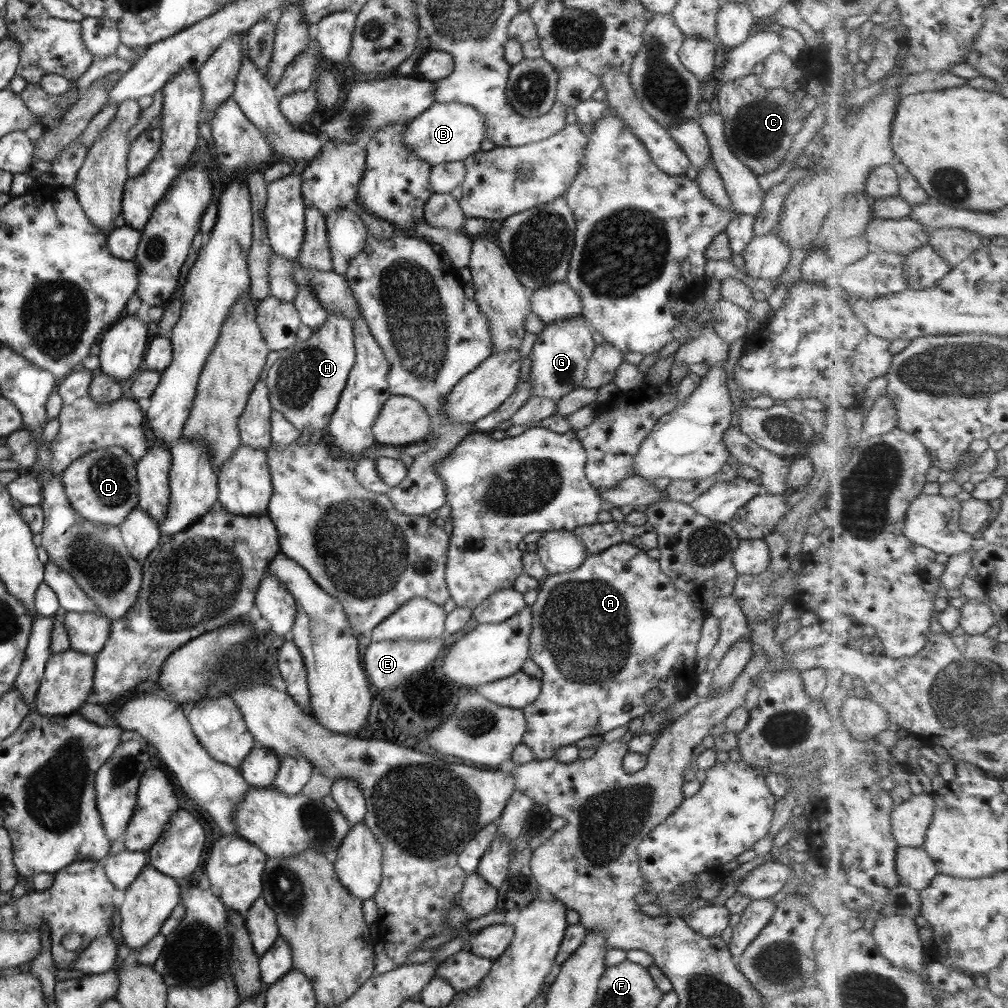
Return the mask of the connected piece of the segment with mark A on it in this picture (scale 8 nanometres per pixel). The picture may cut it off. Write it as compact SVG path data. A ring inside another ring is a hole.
M619 543L608 546L600 553L587 554L585 560L575 570L567 573L546 576L541 580L537 588L536 601L530 607L531 611L531 630L529 635L528 658L531 659L541 670L540 691L537 698L529 705L521 709L526 720L526 731L523 734L521 743L528 746L537 760L552 758L554 750L560 746L573 745L580 738L585 736L603 735L608 730L625 726L630 720L641 716L644 712L659 714L662 710L670 708L679 698L685 698L687 692L692 689L697 674L694 672L696 664L695 645L699 640L699 630L701 628L702 616L699 614L690 601L690 596L675 586L661 572L659 563L636 546L627 543ZM651 688L657 688L661 693L661 699L653 705L647 707L643 703L643 695ZM630 704L629 711L623 711L623 706Z

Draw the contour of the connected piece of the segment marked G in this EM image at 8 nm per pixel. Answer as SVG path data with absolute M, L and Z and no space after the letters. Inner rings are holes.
M582 317L556 321L544 325L531 346L529 353L530 395L549 398L554 403L562 396L580 387L585 370L596 344L591 339L592 331Z

